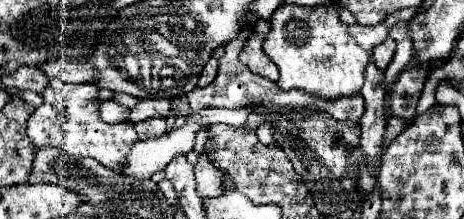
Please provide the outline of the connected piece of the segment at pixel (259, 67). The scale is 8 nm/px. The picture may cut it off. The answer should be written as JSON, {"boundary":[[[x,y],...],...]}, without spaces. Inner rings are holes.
{"boundary":[[[253,33],[245,47],[241,49],[239,53],[239,61],[245,63],[249,67],[249,71],[257,73],[257,75],[263,75],[271,81],[277,81],[279,73],[277,73],[277,67],[273,65],[273,61],[269,61],[269,57],[265,57],[265,51],[263,51],[263,41],[265,41],[265,33]]]}

